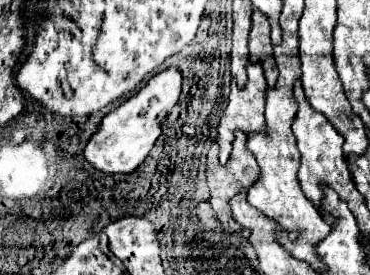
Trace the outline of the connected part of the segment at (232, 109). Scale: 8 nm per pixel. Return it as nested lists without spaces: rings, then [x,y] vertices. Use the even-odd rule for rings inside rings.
[[[261,63],[247,65],[245,87],[237,87],[237,83],[231,81],[229,103],[223,111],[219,127],[217,127],[217,143],[221,147],[221,151],[219,151],[221,163],[227,163],[229,155],[231,155],[231,143],[233,143],[235,129],[241,129],[245,133],[265,131],[265,127],[263,127],[263,123],[265,123],[265,117],[263,117],[265,91],[267,91],[267,83],[263,77]]]

